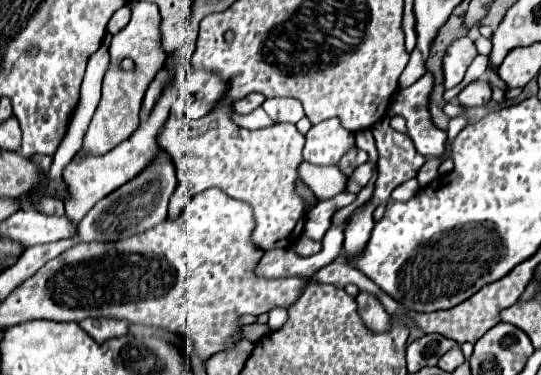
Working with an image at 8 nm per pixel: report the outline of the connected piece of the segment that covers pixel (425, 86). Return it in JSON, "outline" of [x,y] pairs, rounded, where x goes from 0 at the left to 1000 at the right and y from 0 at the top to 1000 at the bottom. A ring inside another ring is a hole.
{"outline":[[[786,192],[763,229],[734,240],[719,283],[719,304],[741,304],[752,320],[752,363],[786,421],[815,416],[826,373],[826,352],[811,347],[797,320],[793,256],[800,245],[800,224],[800,197]]]}

